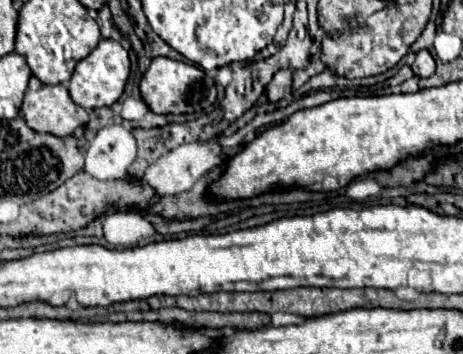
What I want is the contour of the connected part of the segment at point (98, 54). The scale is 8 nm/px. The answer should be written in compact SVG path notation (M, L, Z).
M100 40L100 44L84 60L76 64L76 70L68 84L70 98L86 110L112 106L122 96L124 86L128 82L128 74L130 74L128 52L116 40Z

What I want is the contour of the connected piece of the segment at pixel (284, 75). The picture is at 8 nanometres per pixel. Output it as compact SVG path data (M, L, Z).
M288 70L276 72L276 76L266 86L266 96L268 96L268 102L272 102L272 104L282 100L290 92L292 92L292 72L288 72Z

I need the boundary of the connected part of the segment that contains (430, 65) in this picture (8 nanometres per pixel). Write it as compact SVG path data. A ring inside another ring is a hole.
M420 50L420 52L416 54L416 62L412 64L412 72L414 72L416 76L428 78L428 76L434 74L434 70L436 70L436 64L434 64L432 54L430 54L428 50Z

